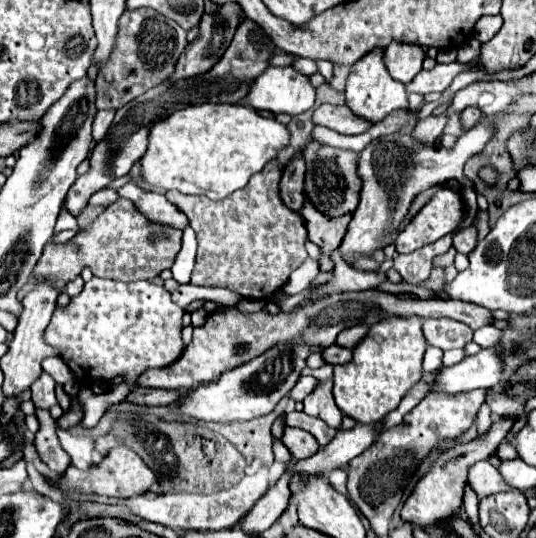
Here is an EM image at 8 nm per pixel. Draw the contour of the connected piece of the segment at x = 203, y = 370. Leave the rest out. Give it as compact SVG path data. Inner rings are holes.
M365 290L365 292L349 292L349 294L329 294L329 298L317 298L311 304L299 306L291 312L269 314L265 310L259 312L241 312L237 308L217 308L213 310L205 324L195 328L193 342L183 350L181 358L161 370L147 370L141 374L137 386L149 388L167 388L167 390L189 390L189 386L211 382L227 370L233 370L273 348L281 342L309 342L309 346L327 348L335 344L335 338L341 330L351 328L355 324L373 326L375 322L389 318L389 316L411 316L417 314L421 318L455 318L469 324L473 330L489 324L493 314L481 306L473 306L461 300L409 300L397 298L387 292L379 290Z

